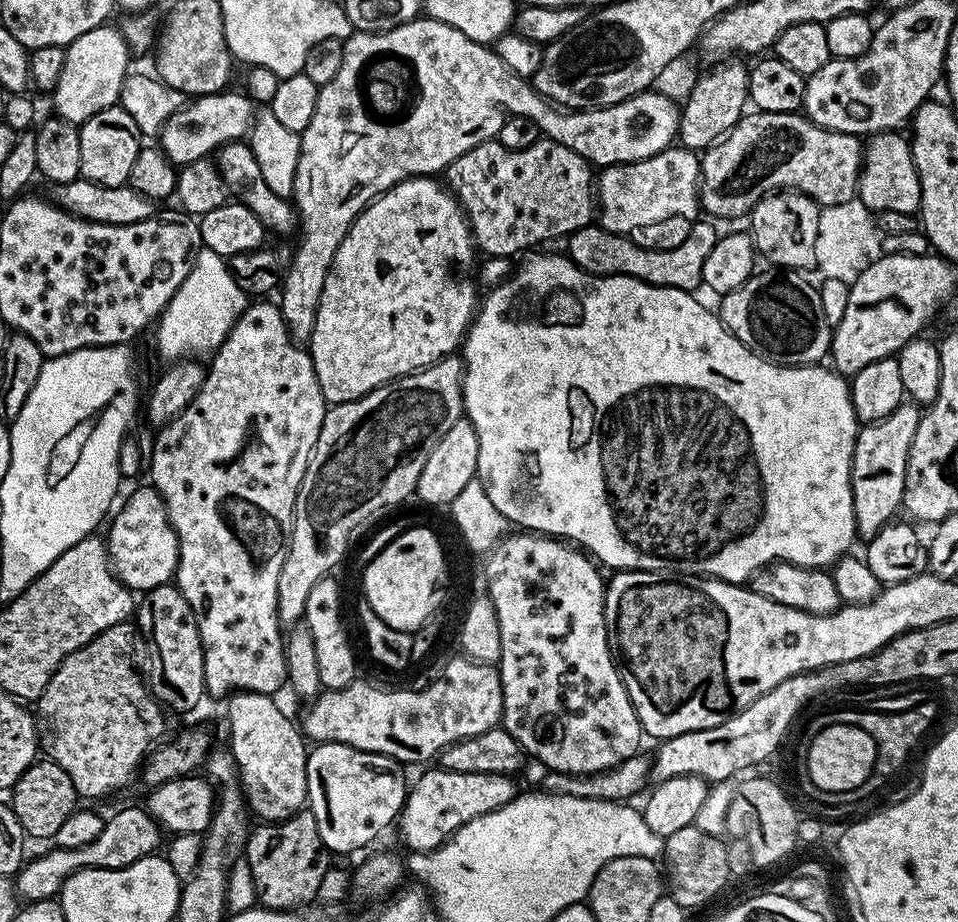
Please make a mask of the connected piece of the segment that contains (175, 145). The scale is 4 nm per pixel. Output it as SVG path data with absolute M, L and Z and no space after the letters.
M225 90L212 96L197 96L191 102L185 103L160 129L158 147L173 164L183 166L211 157L225 144L243 141L252 126L254 104L243 91L240 92Z

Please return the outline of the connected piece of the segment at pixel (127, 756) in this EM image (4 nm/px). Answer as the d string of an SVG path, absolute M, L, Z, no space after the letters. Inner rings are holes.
M121 622L110 626L110 630L102 630L102 634L86 646L74 650L58 666L46 690L34 704L39 747L47 759L70 774L70 782L74 782L74 790L80 798L104 796L122 787L135 772L137 775L142 761L164 732L165 713L132 665L132 632L134 636L131 623Z

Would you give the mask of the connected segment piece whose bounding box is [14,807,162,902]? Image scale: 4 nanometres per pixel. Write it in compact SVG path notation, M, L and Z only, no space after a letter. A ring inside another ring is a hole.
M143 807L124 808L121 812L110 815L104 821L102 834L90 846L85 848L57 848L40 856L37 860L29 859L16 873L14 883L16 895L21 901L50 900L59 893L60 888L80 868L125 868L142 858L153 855L160 844L162 829L156 819Z

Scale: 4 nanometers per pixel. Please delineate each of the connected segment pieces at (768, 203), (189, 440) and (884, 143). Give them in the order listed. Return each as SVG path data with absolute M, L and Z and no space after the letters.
M781 190L773 192L771 196L763 196L750 213L750 235L757 253L772 263L769 265L780 270L815 269L814 242L818 242L820 210L821 205L795 190Z
M252 302L244 309L236 325L211 357L212 368L207 369L204 385L198 394L168 424L159 429L156 441L150 452L150 468L152 464L151 487L159 492L168 511L168 520L176 532L180 557L176 563L174 583L190 602L198 622L198 634L204 647L204 686L209 697L224 696L238 692L262 692L276 694L280 687L285 687L288 667L284 661L285 637L280 636L282 621L276 607L278 606L278 578L282 574L284 560L288 556L290 537L292 535L292 518L296 515L296 495L300 489L302 478L306 474L308 459L312 456L312 447L318 442L318 434L322 430L322 422L326 411L326 401L316 381L311 355L304 352L299 343L293 340L288 332L286 322L282 318L279 307L275 303Z
M896 130L875 133L862 152L862 171L858 198L872 214L882 212L915 213L920 206L920 179L914 166L912 146Z

